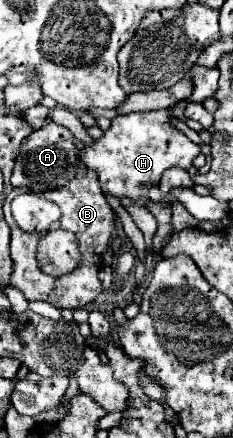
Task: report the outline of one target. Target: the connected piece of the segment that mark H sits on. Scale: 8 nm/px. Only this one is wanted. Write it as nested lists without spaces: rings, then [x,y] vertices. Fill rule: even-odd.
[[[160,109],[160,111],[138,111],[128,115],[118,115],[112,119],[112,125],[104,135],[90,145],[82,147],[80,159],[86,165],[86,169],[94,171],[98,175],[102,191],[122,199],[128,197],[132,203],[146,207],[150,203],[148,193],[152,187],[160,185],[160,179],[166,169],[180,167],[190,169],[194,165],[194,159],[200,155],[200,147],[194,145],[180,129],[176,129],[170,121],[176,119],[172,115],[172,109]]]

